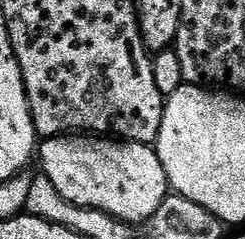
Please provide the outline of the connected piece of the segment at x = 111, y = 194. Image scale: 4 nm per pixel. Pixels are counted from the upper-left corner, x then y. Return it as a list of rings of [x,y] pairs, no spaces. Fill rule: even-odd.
[[[109,135],[47,137],[39,145],[39,165],[40,161],[40,172],[45,174],[68,203],[77,204],[81,208],[97,209],[128,223],[149,223],[157,215],[165,197],[171,193],[167,171],[163,171],[163,163],[159,163],[159,155],[153,145],[122,141]]]

